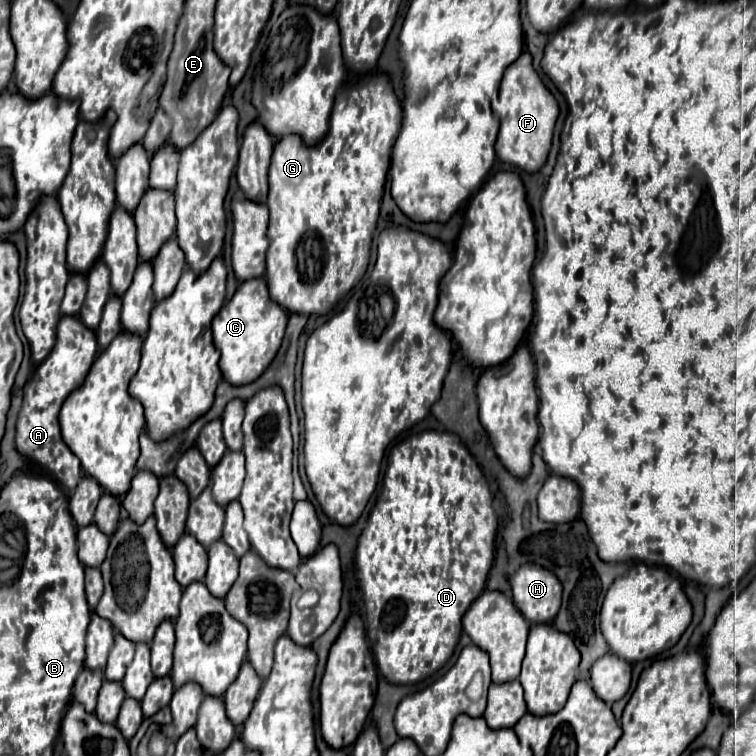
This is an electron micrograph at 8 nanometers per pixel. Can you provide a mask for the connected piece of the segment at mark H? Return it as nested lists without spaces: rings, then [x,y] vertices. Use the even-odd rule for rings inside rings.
[[[537,563],[521,565],[509,579],[513,603],[529,623],[553,623],[561,605],[561,583]]]

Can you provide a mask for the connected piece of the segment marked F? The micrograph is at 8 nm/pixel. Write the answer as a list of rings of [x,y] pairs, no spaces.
[[[523,51],[519,59],[507,67],[499,85],[499,95],[493,101],[493,113],[501,123],[495,143],[497,157],[527,173],[539,171],[551,149],[553,125],[559,115],[559,105],[551,95],[551,91],[543,85],[543,81],[535,73],[529,51]]]

